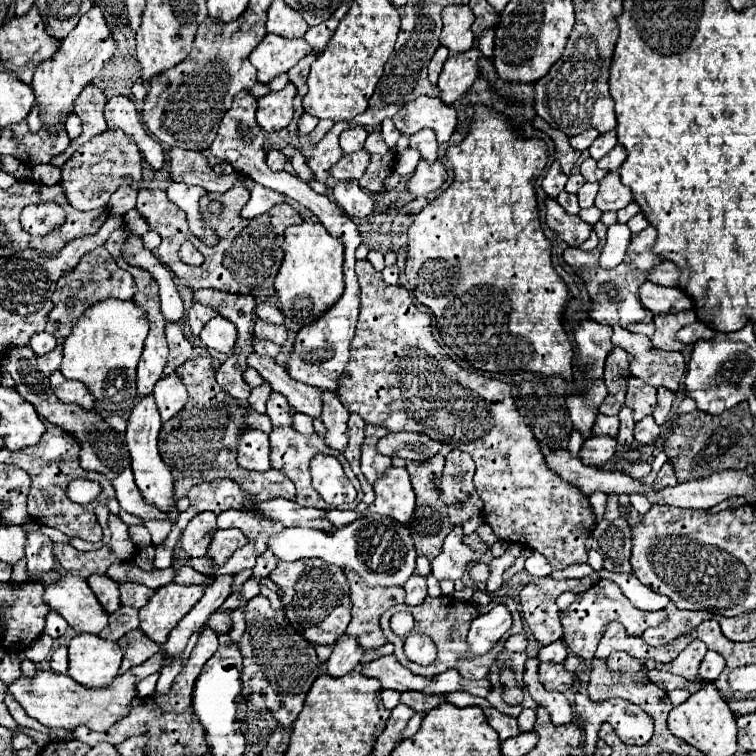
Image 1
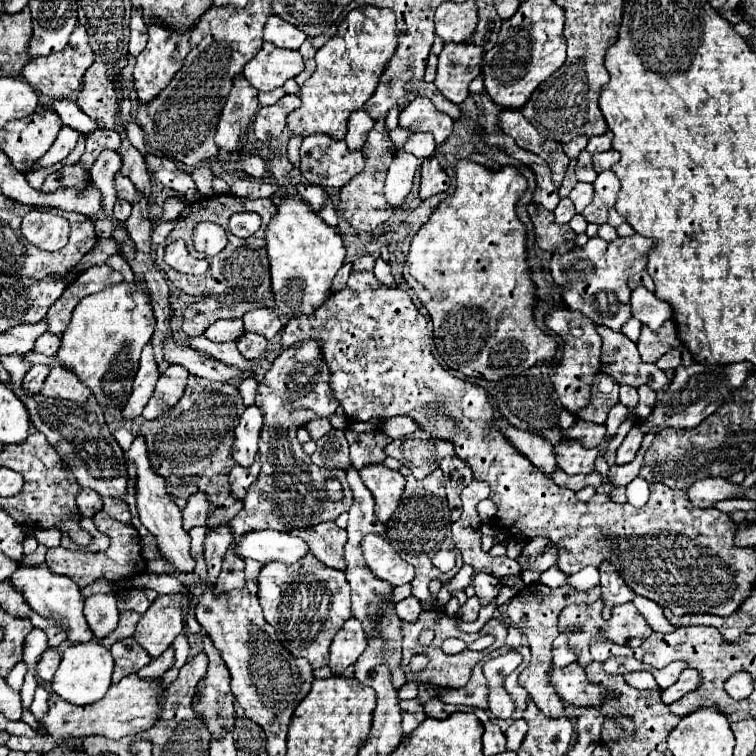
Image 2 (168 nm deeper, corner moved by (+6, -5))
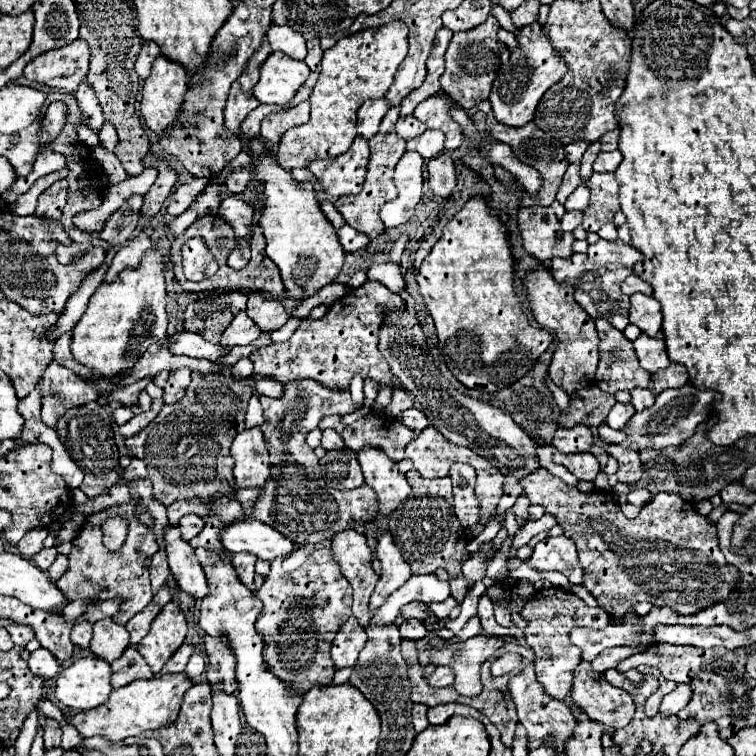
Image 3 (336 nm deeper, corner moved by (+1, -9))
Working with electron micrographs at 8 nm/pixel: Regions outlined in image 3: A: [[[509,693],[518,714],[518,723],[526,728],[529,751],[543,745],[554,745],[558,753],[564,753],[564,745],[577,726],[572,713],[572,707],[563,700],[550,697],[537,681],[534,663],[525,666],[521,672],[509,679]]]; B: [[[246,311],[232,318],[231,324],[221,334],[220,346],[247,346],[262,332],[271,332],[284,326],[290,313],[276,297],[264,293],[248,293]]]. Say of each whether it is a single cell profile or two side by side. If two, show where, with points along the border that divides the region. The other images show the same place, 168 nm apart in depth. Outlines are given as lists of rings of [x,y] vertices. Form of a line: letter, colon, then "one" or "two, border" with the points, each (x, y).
A: one
B: two, border (246, 311), (248, 317), (262, 331)

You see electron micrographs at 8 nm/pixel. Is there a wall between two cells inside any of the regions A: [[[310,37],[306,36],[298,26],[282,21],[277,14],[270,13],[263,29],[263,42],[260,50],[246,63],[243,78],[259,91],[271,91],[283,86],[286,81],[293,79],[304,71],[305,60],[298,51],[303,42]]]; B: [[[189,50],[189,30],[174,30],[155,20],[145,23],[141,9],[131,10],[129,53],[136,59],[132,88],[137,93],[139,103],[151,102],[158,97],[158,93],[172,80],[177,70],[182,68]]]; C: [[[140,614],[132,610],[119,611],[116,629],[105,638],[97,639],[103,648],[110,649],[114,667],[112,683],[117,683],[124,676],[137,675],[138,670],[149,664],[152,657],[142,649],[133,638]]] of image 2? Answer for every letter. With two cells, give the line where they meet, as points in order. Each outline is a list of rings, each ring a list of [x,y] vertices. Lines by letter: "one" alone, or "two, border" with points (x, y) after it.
A: two, border (265, 42), (268, 41), (278, 47), (297, 50)
B: two, border (146, 23), (147, 40), (135, 57)
C: two, border (132, 637), (117, 639), (108, 648)

